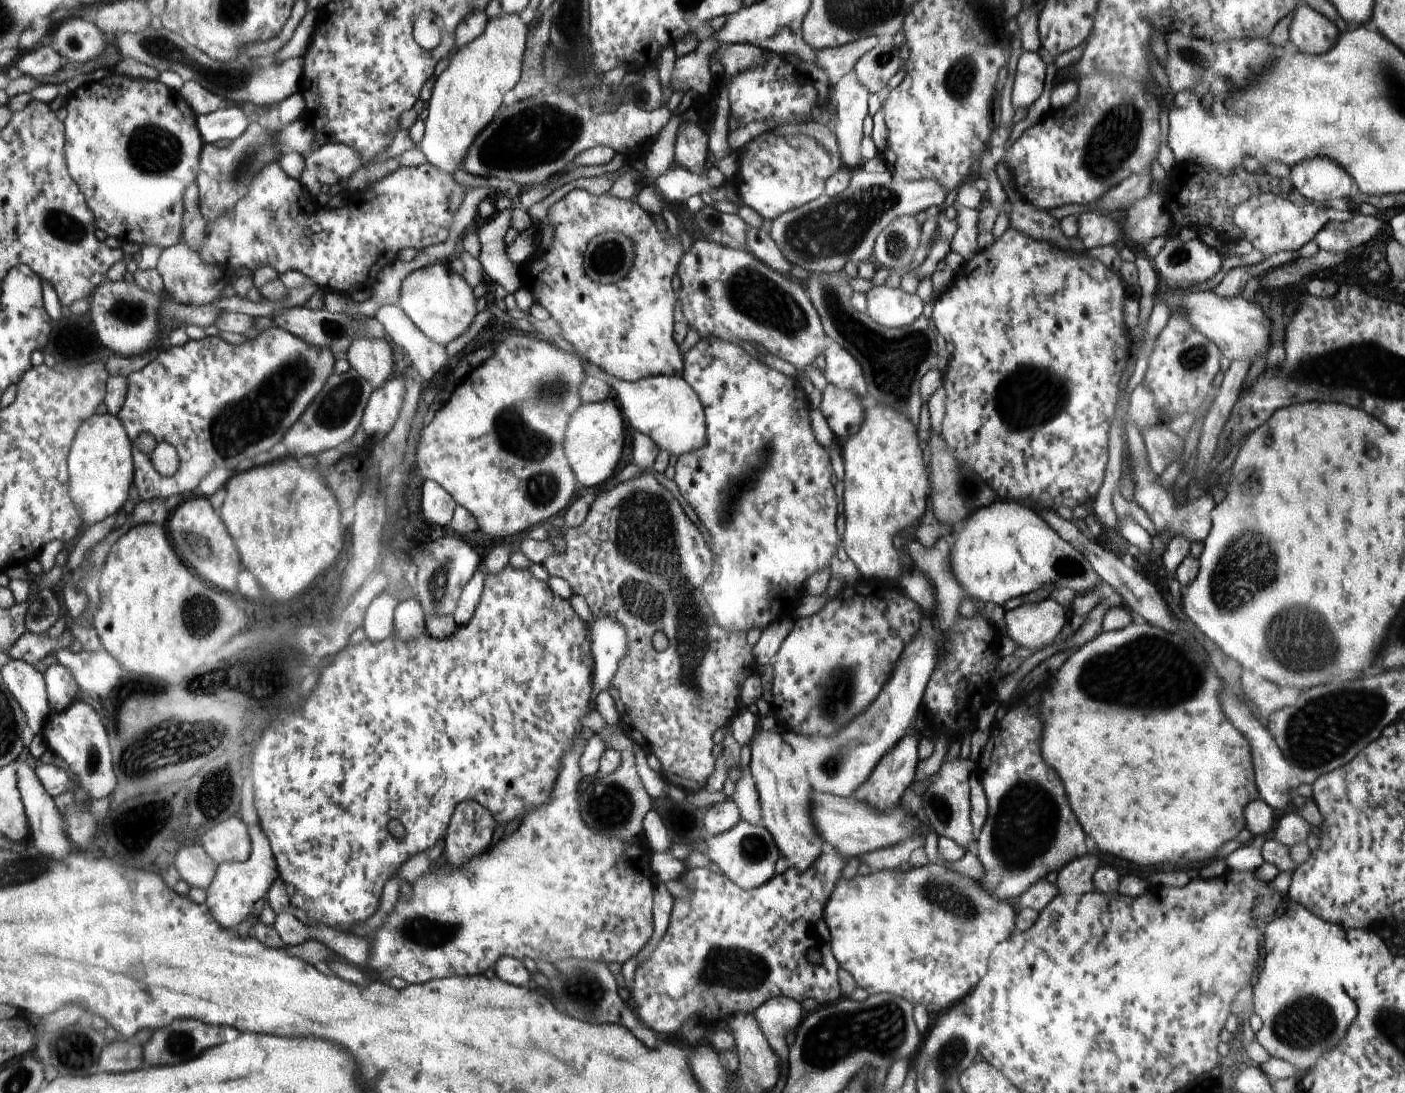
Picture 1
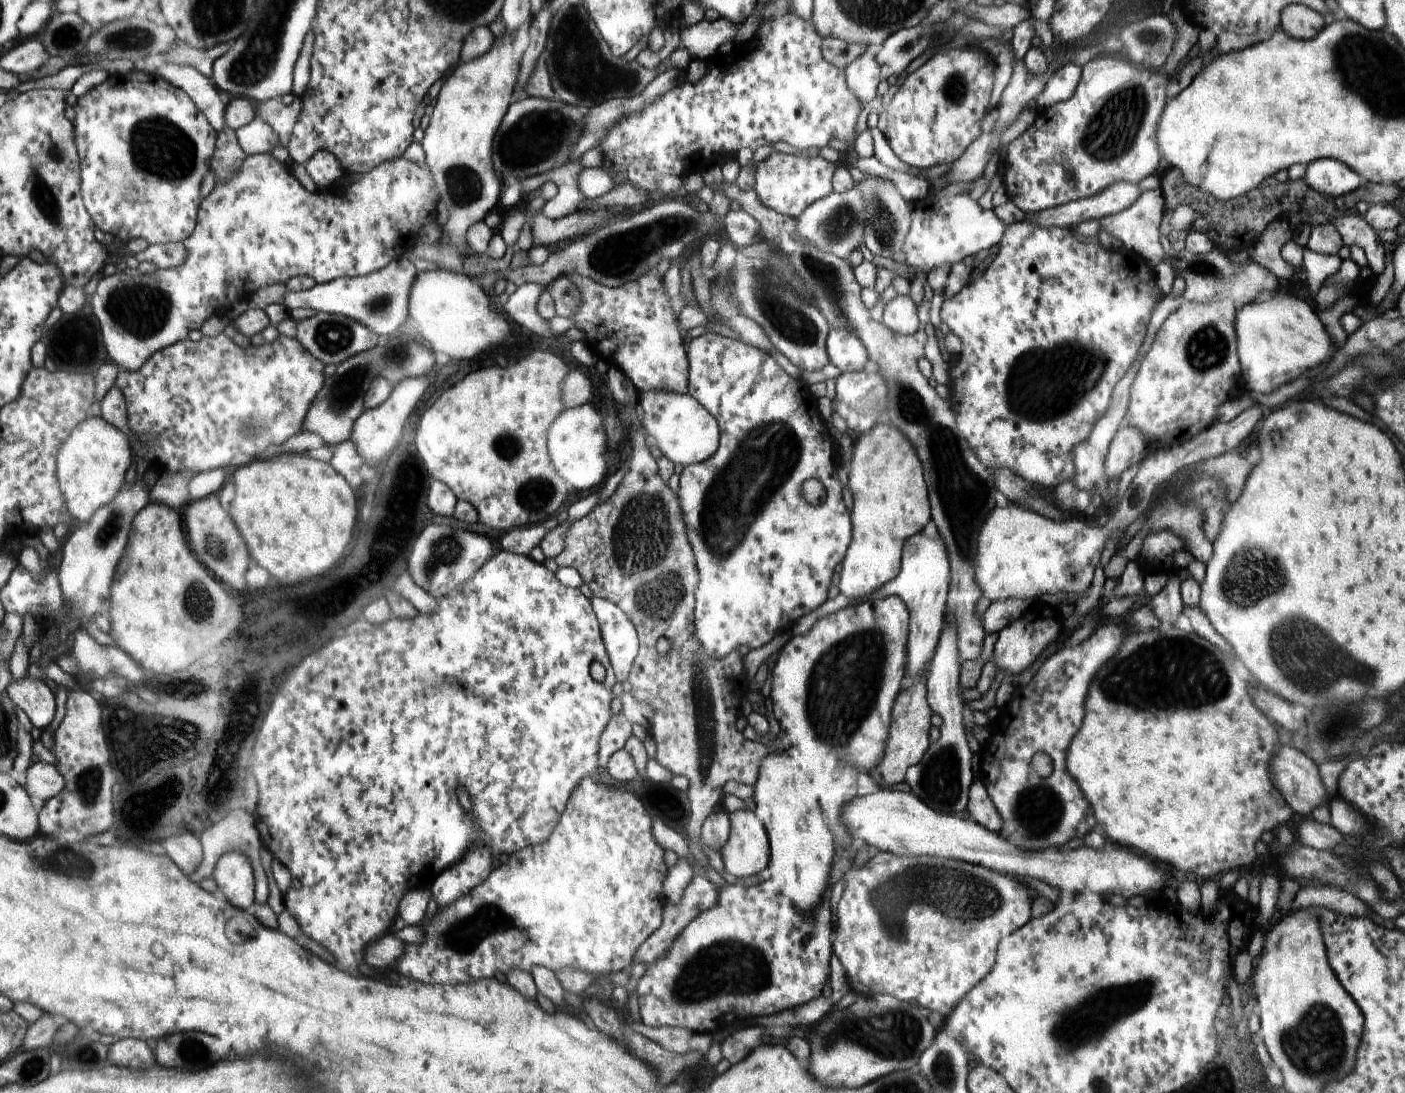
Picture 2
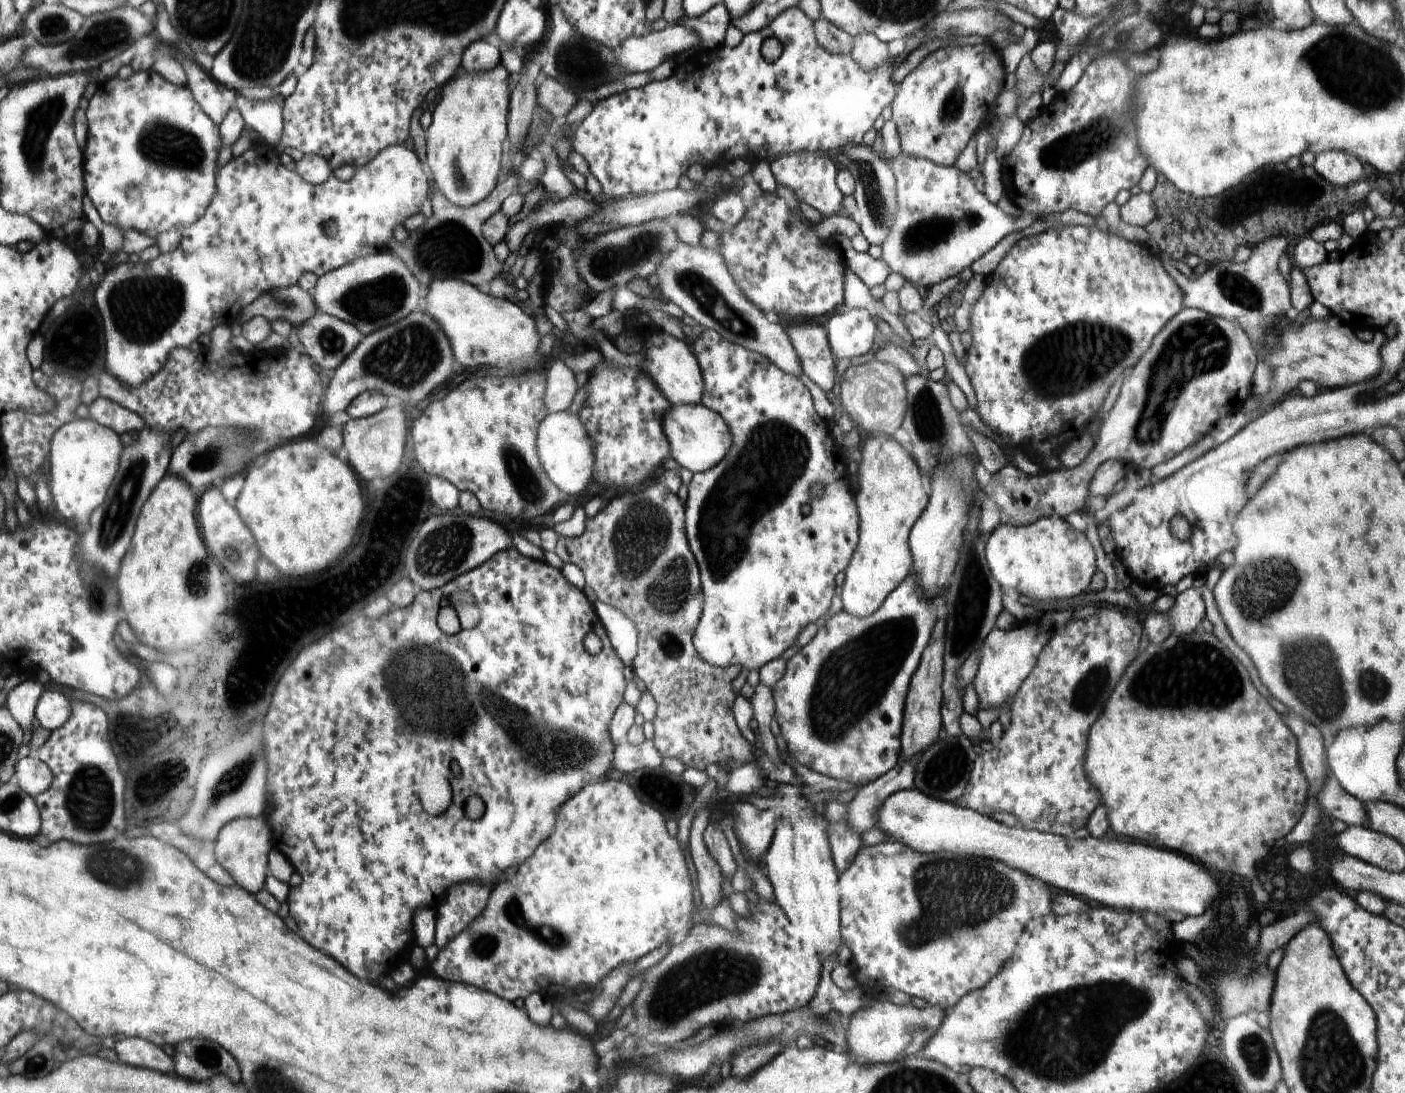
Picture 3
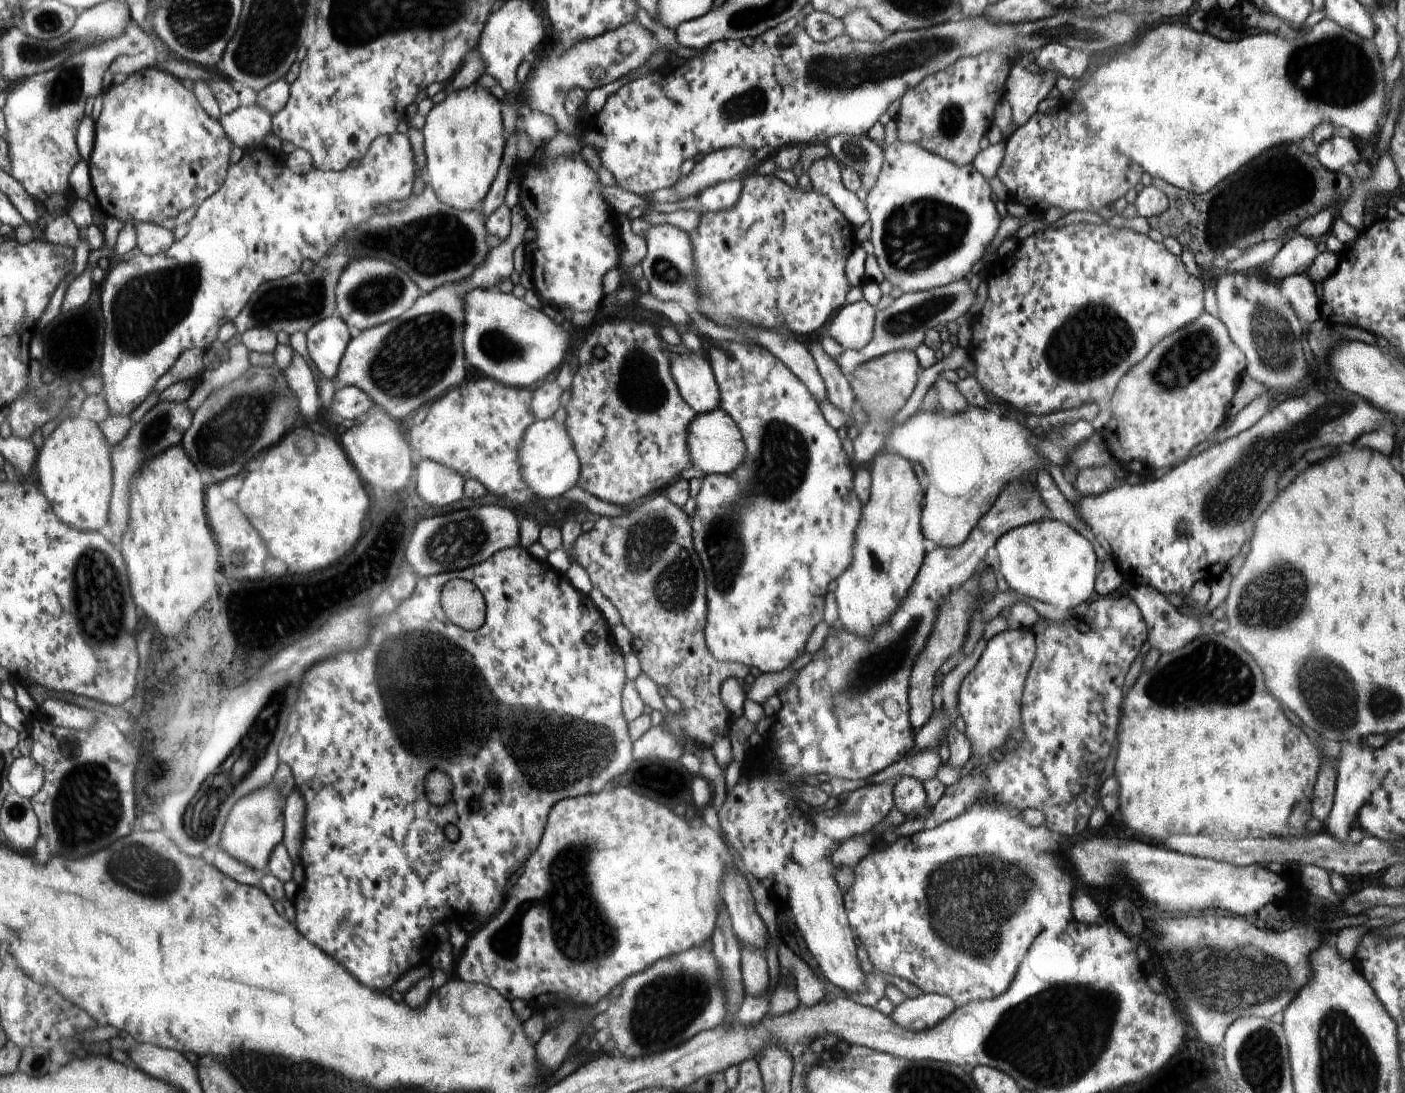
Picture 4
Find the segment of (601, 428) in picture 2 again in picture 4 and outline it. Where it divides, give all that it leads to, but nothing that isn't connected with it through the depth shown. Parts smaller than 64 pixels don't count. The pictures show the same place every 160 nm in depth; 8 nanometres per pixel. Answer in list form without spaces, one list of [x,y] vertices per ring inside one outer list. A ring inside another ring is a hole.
[[[553,418],[538,419],[528,426],[520,443],[519,459],[524,480],[540,500],[547,500],[554,496],[561,498],[564,492],[579,484],[581,462],[578,452],[567,428],[558,424]]]

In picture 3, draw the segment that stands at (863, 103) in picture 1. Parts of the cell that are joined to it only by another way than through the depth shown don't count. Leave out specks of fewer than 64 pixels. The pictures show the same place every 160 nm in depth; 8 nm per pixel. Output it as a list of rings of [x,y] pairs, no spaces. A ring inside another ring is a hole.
[[[866,33],[854,37],[851,57],[864,71],[877,69],[889,62],[888,44],[881,41],[874,33]]]

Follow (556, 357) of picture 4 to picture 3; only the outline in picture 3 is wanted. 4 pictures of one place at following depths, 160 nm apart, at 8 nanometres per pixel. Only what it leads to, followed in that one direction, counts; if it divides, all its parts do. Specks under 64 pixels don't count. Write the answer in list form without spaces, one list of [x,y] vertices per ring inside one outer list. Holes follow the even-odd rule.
[[[443,278],[431,282],[421,306],[443,328],[450,339],[456,362],[462,366],[496,366],[516,370],[534,368],[540,336],[532,314],[522,312],[511,300],[486,296],[474,285],[459,278]]]

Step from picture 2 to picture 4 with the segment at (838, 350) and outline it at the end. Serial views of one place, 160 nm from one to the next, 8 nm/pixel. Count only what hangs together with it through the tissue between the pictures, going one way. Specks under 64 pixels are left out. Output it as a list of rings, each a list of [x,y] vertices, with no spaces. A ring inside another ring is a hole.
[[[864,298],[855,303],[848,303],[832,320],[828,332],[842,348],[860,350],[874,336],[876,313]]]

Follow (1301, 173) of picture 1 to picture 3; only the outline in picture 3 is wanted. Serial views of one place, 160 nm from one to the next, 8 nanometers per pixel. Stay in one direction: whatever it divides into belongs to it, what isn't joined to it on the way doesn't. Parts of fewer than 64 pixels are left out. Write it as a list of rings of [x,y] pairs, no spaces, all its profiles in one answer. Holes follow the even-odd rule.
[[[1342,151],[1317,154],[1313,160],[1313,167],[1322,178],[1336,187],[1358,182],[1364,172],[1363,164],[1357,158]]]

